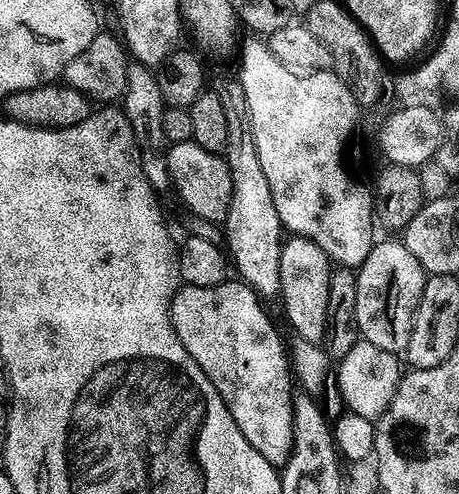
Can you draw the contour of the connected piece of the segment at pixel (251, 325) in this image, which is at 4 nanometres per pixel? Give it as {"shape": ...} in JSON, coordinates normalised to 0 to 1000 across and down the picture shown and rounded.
{"shape":[[[532,569],[508,571],[449,581],[388,579],[368,619],[368,646],[399,706],[416,715],[425,739],[442,747],[460,779],[468,779],[477,804],[486,804],[503,844],[512,844],[512,860],[521,860],[521,877],[529,877],[545,901],[582,925],[586,939],[612,949],[634,925],[638,907],[643,769],[634,757],[625,702],[617,686],[612,694],[612,678],[595,664],[584,634],[569,623],[571,607],[560,591]]]}

